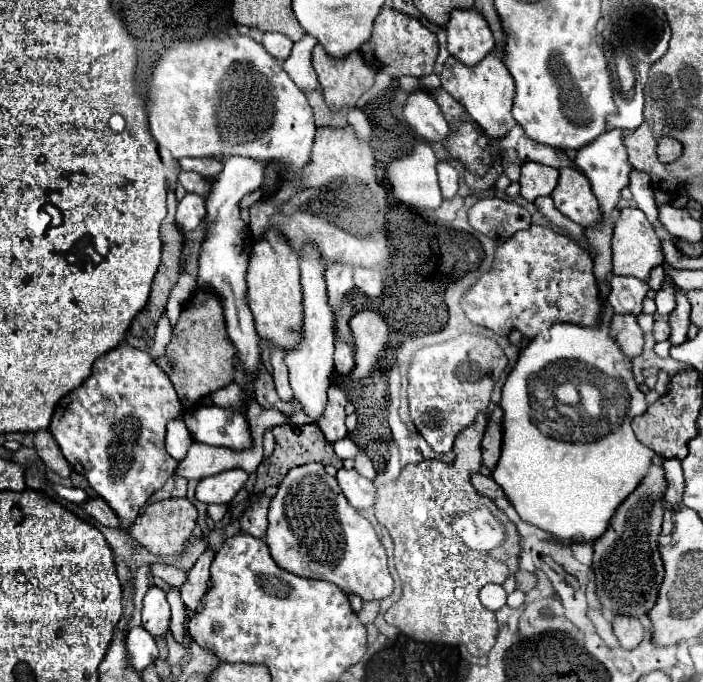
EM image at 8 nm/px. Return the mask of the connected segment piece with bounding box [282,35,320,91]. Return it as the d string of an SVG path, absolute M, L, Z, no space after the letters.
M304 35L300 41L294 43L294 49L290 57L282 63L282 69L290 75L290 79L302 89L302 91L314 91L318 89L318 79L312 67L312 49L318 41L310 35Z

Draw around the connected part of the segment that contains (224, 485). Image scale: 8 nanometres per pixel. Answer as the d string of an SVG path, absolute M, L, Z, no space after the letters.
M230 469L220 475L206 477L196 487L196 499L202 503L230 503L230 499L244 487L248 473L244 469Z

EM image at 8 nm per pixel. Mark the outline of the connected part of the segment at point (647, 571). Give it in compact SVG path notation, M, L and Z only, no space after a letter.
M652 465L642 483L616 509L608 529L594 541L592 571L596 581L596 597L604 613L644 617L656 605L658 589L664 579L664 565L658 551L658 535L662 527L662 491L666 489L660 465Z

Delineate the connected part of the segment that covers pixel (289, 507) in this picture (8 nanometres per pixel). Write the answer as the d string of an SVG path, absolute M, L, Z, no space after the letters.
M320 463L290 469L278 485L268 513L266 543L272 559L300 577L332 581L344 593L360 595L362 601L380 601L392 593L386 551L374 527L346 501L336 477L330 477Z

